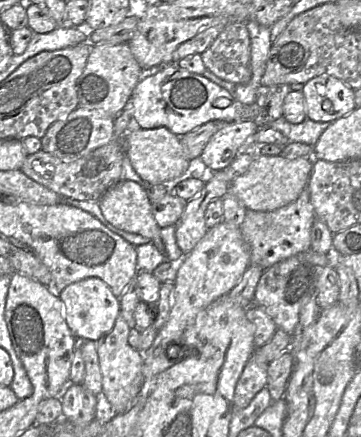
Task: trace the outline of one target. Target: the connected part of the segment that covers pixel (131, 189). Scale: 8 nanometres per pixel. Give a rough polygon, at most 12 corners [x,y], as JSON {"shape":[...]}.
{"shape":[[120,180],[98,200],[105,219],[159,236],[144,188]]}

